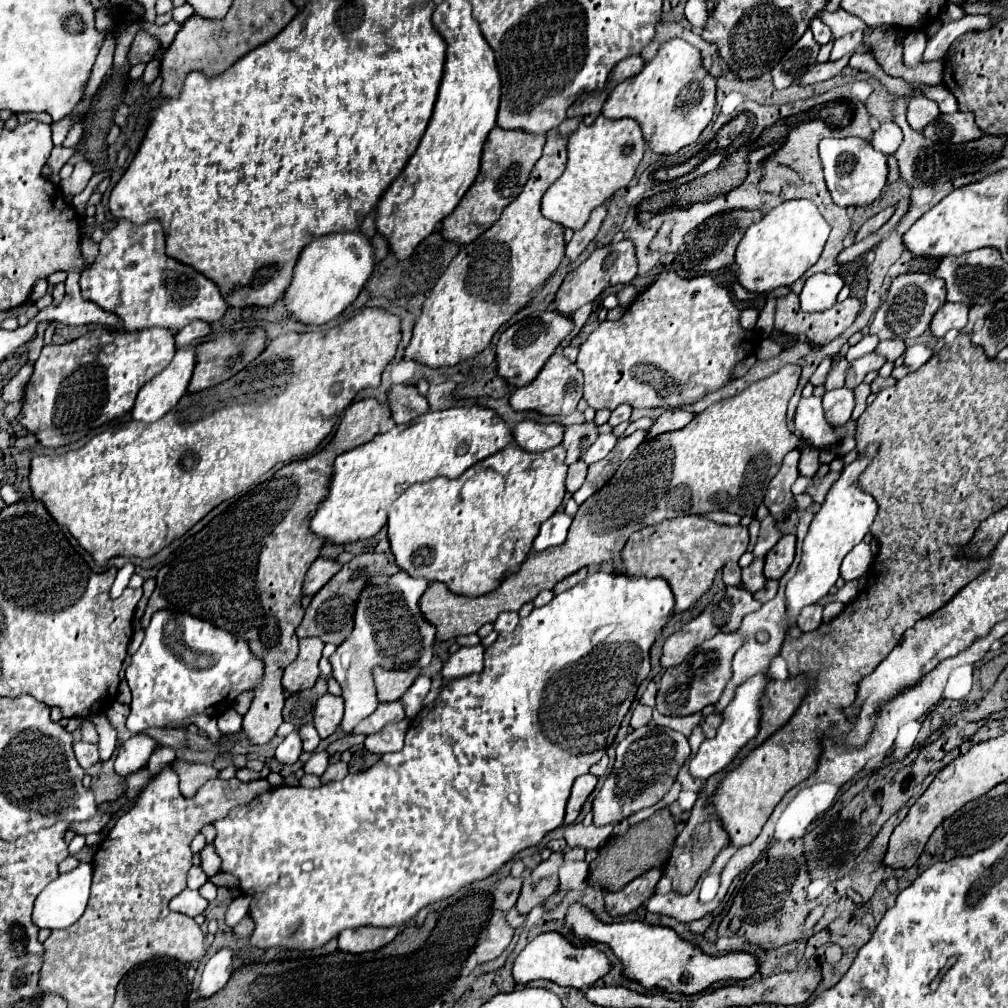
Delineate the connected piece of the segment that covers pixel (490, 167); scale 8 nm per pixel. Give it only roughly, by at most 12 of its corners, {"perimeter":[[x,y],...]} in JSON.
{"perimeter":[[494,127],[482,167],[442,221],[468,245],[526,185],[546,137]]}

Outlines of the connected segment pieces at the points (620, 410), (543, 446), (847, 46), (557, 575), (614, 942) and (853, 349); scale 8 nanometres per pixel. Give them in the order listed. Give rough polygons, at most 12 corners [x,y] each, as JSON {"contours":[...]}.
{"contours":[[[630,405],[612,411],[608,425],[616,427],[630,419]],[[522,421],[512,429],[526,451],[562,443],[564,425]],[[862,31],[836,39],[830,61],[852,51],[870,51],[862,43]],[[784,365],[646,439],[560,547],[482,597],[428,585],[446,641],[520,611],[648,525],[754,515],[800,443]],[[582,905],[566,925],[610,945],[648,989],[694,995],[758,971],[752,953],[716,957],[670,927],[604,925]],[[866,335],[850,346],[845,358],[849,362],[874,351],[879,339]]]}

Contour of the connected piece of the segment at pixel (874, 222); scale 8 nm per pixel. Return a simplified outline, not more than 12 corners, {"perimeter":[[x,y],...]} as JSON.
{"perimeter":[[888,207],[862,225],[856,241],[876,233],[892,217],[894,207]]}

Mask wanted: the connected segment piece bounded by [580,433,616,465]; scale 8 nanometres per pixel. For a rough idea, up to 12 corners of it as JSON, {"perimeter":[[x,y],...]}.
{"perimeter":[[598,435],[582,453],[586,465],[604,459],[616,445],[616,437]]}

